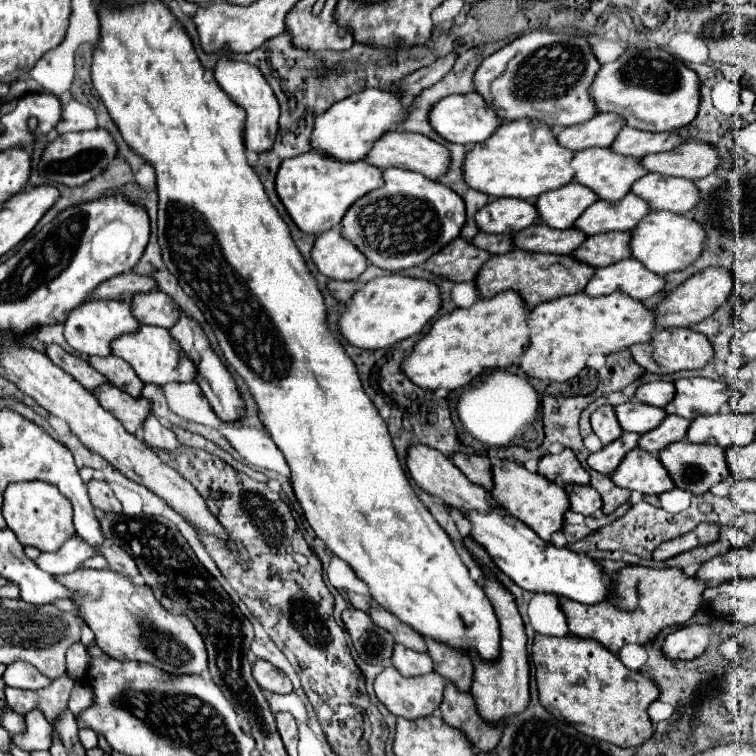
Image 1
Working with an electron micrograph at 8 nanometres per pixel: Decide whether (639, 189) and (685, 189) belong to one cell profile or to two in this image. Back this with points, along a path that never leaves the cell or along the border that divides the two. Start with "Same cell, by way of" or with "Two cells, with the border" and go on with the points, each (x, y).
Same cell, by way of (647, 189)

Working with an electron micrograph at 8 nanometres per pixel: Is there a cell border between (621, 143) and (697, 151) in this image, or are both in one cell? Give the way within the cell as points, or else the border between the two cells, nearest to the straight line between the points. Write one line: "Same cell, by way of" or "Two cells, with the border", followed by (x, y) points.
Two cells, with the border (641, 159), (644, 158), (644, 156), (649, 156), (650, 154), (673, 150), (674, 148), (677, 148), (678, 146), (684, 144), (685, 141)

